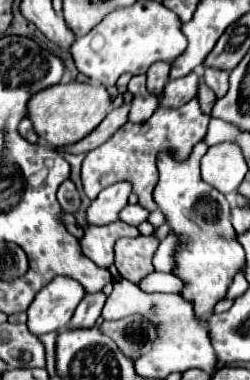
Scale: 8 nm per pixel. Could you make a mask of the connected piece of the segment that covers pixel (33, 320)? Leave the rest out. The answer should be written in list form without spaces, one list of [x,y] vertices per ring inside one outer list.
[[[54,278],[40,290],[28,308],[28,328],[40,336],[46,332],[62,330],[68,326],[76,306],[86,296],[84,286],[74,278]]]

